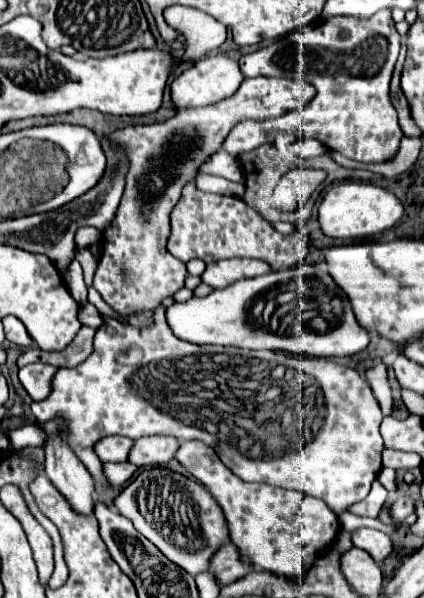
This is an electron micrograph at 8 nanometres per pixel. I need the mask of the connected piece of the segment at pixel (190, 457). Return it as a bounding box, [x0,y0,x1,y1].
[175,441,337,579]

